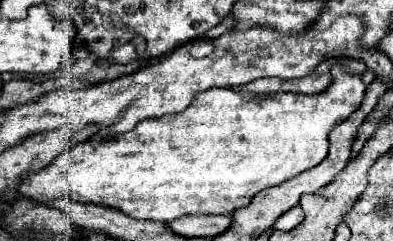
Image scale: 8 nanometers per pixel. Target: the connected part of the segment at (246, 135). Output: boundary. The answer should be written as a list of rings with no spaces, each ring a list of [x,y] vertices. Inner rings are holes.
[[[337,64],[331,68],[331,74],[335,76],[333,86],[317,96],[277,92],[267,98],[257,98],[255,94],[241,94],[229,88],[209,88],[197,94],[179,114],[149,118],[139,122],[133,132],[109,136],[105,142],[103,132],[97,132],[89,140],[71,146],[59,154],[51,166],[25,176],[19,194],[41,204],[69,198],[73,202],[109,206],[137,220],[171,222],[187,214],[233,214],[233,210],[247,206],[257,192],[277,186],[325,160],[329,132],[349,118],[365,96],[361,78],[345,74]]]

